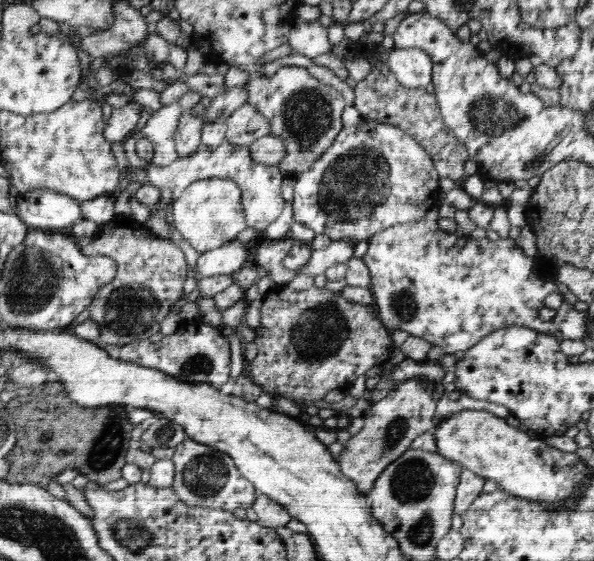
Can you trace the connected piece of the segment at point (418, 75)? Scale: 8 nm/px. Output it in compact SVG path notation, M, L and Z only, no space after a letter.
M395 49L386 57L388 68L406 88L423 88L432 80L432 61L420 49Z

